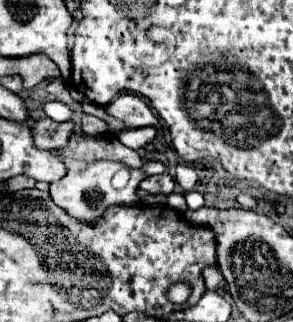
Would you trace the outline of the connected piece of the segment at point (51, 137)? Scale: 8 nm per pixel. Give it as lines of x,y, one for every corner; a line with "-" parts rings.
40,118
34,128
32,128
32,134
34,134
34,140
38,142
36,146
42,150
56,150
56,148
64,148
68,144
68,138
72,136
74,132
74,122
68,120
68,122
54,122
52,118

